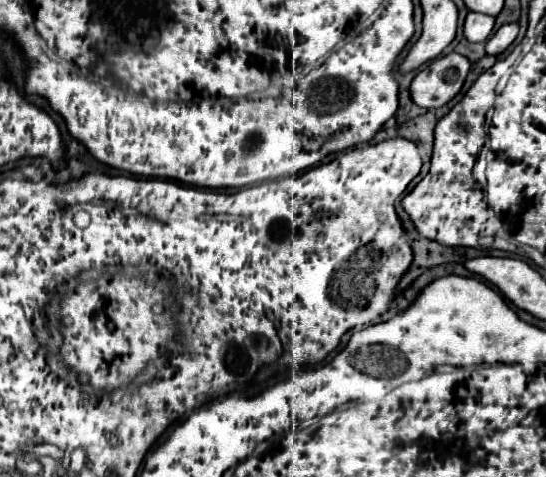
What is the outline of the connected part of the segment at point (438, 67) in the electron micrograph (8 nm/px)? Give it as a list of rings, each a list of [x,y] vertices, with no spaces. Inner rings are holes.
[[[447,53],[429,63],[411,81],[411,99],[423,109],[437,109],[449,103],[465,83],[467,57],[459,53]]]

